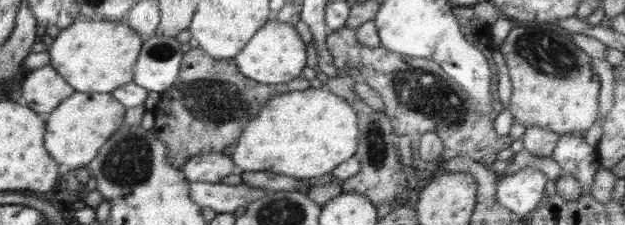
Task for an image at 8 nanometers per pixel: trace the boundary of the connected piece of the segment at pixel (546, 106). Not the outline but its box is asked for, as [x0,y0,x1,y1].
[499,22,600,135]

